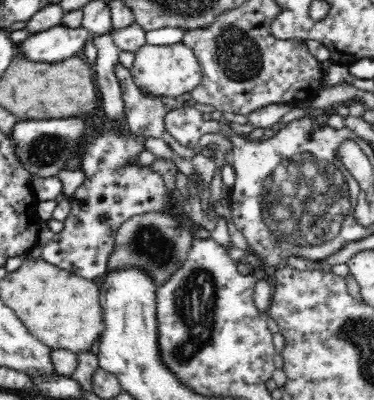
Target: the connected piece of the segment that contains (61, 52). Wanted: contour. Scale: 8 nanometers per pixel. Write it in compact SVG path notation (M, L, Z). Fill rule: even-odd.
M59 24L47 31L32 34L17 45L20 55L31 61L58 63L78 55L78 51L82 51L91 38L84 27L71 29Z

